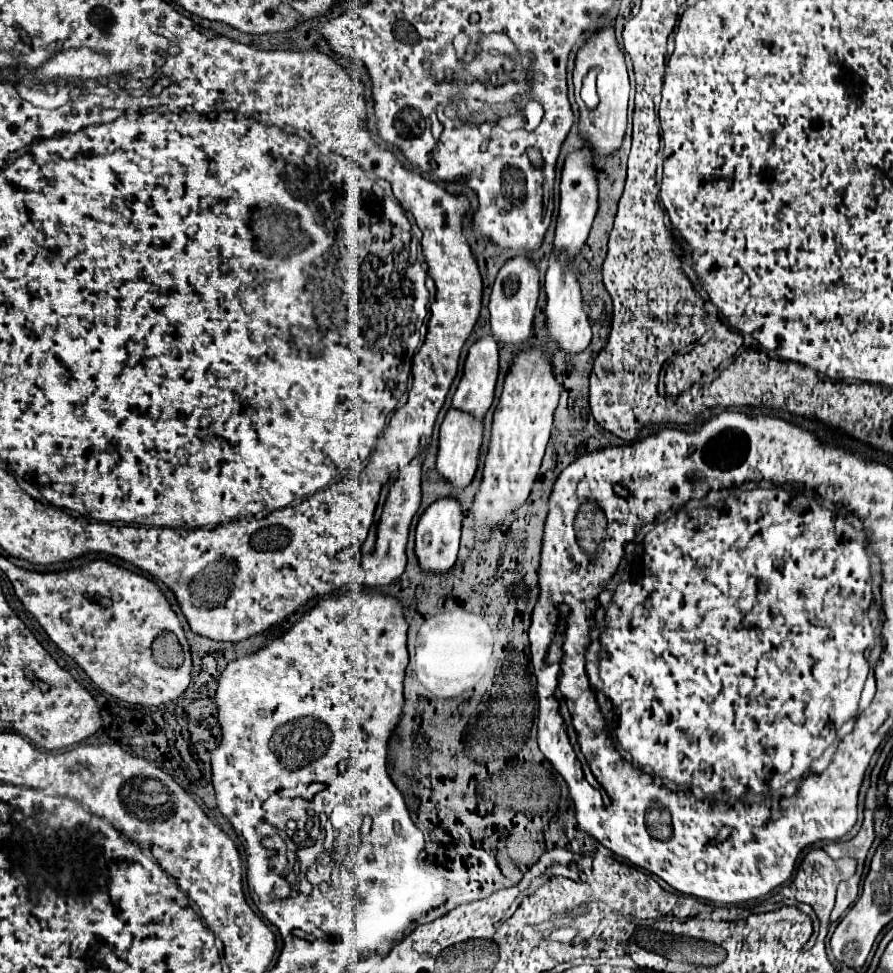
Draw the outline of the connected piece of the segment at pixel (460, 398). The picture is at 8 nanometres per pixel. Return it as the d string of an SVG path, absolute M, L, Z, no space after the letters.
M491 335L471 345L465 359L463 377L453 395L451 409L463 411L475 419L483 419L493 403L495 381L499 373L499 347Z

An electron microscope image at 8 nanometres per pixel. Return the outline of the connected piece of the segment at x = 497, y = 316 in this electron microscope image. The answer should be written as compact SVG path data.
M517 255L509 259L493 283L491 301L489 301L491 335L495 337L499 345L507 347L507 345L527 343L527 339L531 337L531 329L533 329L537 297L539 297L539 273L535 265L531 265L525 255Z

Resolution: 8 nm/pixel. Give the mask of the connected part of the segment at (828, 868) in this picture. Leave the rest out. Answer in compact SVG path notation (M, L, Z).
M813 849L803 857L793 883L789 887L783 887L781 893L787 899L795 899L795 901L811 905L821 921L821 927L829 927L829 915L833 911L833 905L835 905L835 889L841 883L841 879L847 879L853 873L855 873L853 859L837 859L835 861L823 849Z

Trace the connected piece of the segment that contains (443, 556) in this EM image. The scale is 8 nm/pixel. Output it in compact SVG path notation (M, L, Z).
M439 499L433 505L429 505L427 511L421 515L415 533L415 555L423 571L445 575L455 565L461 537L461 519L463 513L455 499Z

